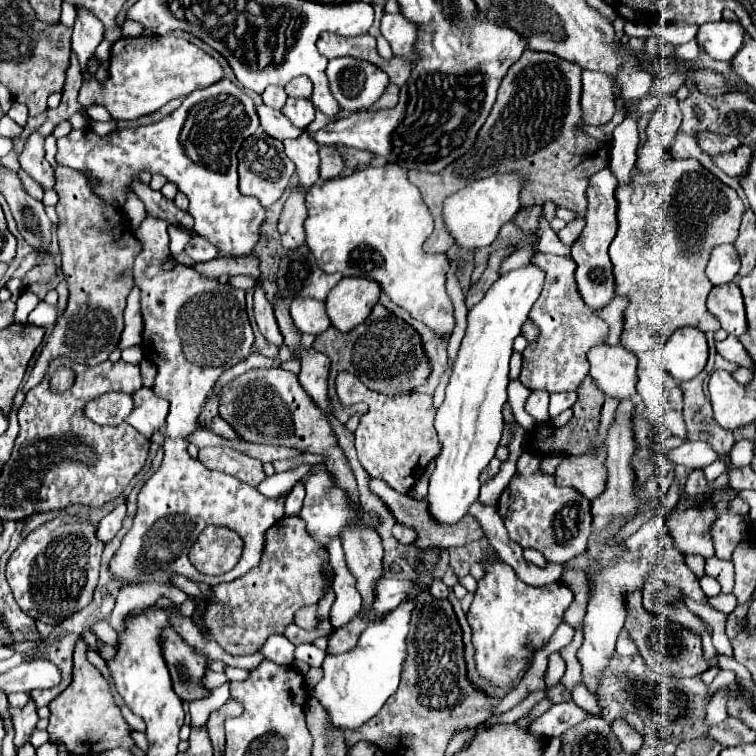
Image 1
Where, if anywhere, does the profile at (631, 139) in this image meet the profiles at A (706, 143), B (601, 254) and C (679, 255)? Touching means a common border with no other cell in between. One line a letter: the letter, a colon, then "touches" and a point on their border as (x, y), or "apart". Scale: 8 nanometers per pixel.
A: apart
B: touches (613, 173)
C: touches (628, 179)

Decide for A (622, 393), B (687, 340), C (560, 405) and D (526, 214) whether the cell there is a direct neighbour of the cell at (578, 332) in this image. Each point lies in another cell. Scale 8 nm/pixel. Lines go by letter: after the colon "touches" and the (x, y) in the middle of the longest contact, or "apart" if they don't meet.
A: touches (587, 354)
B: apart
C: touches (562, 391)
D: touches (537, 223)

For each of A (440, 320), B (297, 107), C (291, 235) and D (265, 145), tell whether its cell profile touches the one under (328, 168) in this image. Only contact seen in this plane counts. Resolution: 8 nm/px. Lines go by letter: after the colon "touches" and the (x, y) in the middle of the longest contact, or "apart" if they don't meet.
A: touches (332, 177)
B: apart
C: apart
D: apart

